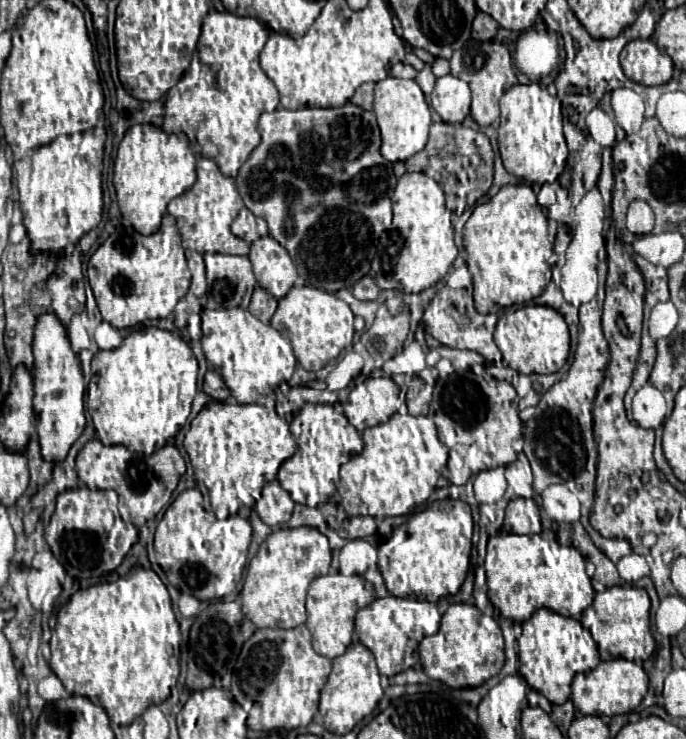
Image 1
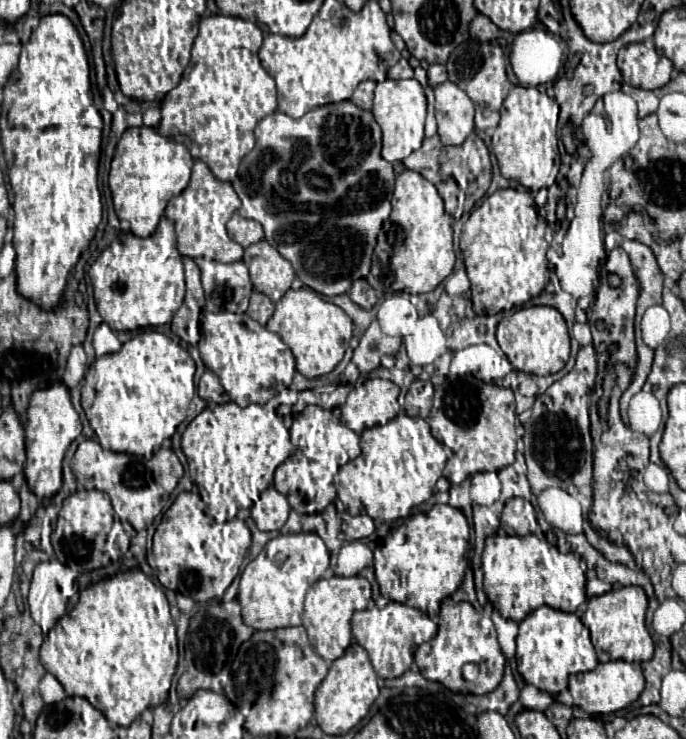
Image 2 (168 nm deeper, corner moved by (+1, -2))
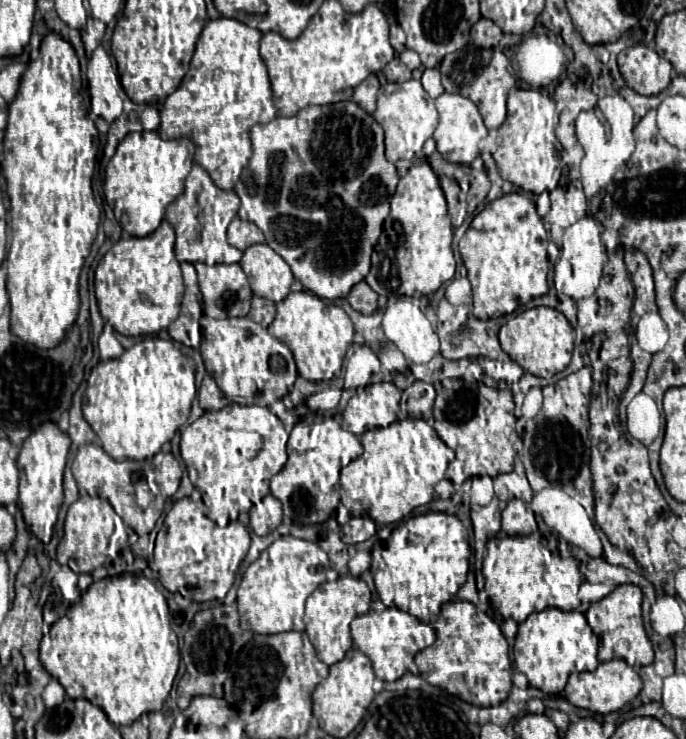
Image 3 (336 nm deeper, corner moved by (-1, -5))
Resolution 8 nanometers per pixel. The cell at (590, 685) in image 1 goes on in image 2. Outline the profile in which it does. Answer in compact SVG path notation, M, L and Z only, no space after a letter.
M628 661L598 663L598 667L594 671L570 675L570 687L568 687L568 691L574 699L574 705L580 707L588 715L608 715L618 709L624 709L626 705L634 703L640 697L642 689L644 689L642 669Z

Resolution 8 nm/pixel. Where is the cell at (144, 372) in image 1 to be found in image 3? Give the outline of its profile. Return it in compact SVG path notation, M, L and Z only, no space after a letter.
M145 336L132 348L124 350L122 356L106 362L104 372L106 374L98 374L92 368L86 380L86 392L82 396L86 422L114 460L152 458L188 420L190 404L196 398L194 370L174 341Z

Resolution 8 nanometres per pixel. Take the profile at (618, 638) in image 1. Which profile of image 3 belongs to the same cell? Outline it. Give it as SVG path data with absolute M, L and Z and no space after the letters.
M634 584L618 586L614 592L610 592L600 602L594 602L588 612L586 620L592 628L592 632L600 638L600 662L610 662L614 658L626 660L632 668L648 666L654 660L654 648L644 632L644 620L642 620L642 590Z

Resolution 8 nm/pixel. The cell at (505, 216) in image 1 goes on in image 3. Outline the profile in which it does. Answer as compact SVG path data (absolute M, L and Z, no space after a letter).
M512 192L486 204L472 220L459 242L462 262L472 284L472 314L480 320L512 314L518 306L548 292L548 232L536 212L536 204L525 193Z

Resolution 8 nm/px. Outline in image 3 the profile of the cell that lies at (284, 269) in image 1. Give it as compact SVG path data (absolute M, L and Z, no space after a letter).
M254 244L246 248L240 266L256 296L262 296L274 304L288 296L294 282L292 270L268 244Z

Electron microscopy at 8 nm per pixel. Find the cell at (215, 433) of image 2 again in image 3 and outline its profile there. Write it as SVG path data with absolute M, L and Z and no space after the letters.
M230 404L222 410L208 410L184 428L180 440L182 460L190 482L202 496L208 496L210 520L226 526L236 518L238 510L250 510L256 500L270 492L270 478L278 474L288 460L286 442L288 432L278 416L268 407L258 405Z

